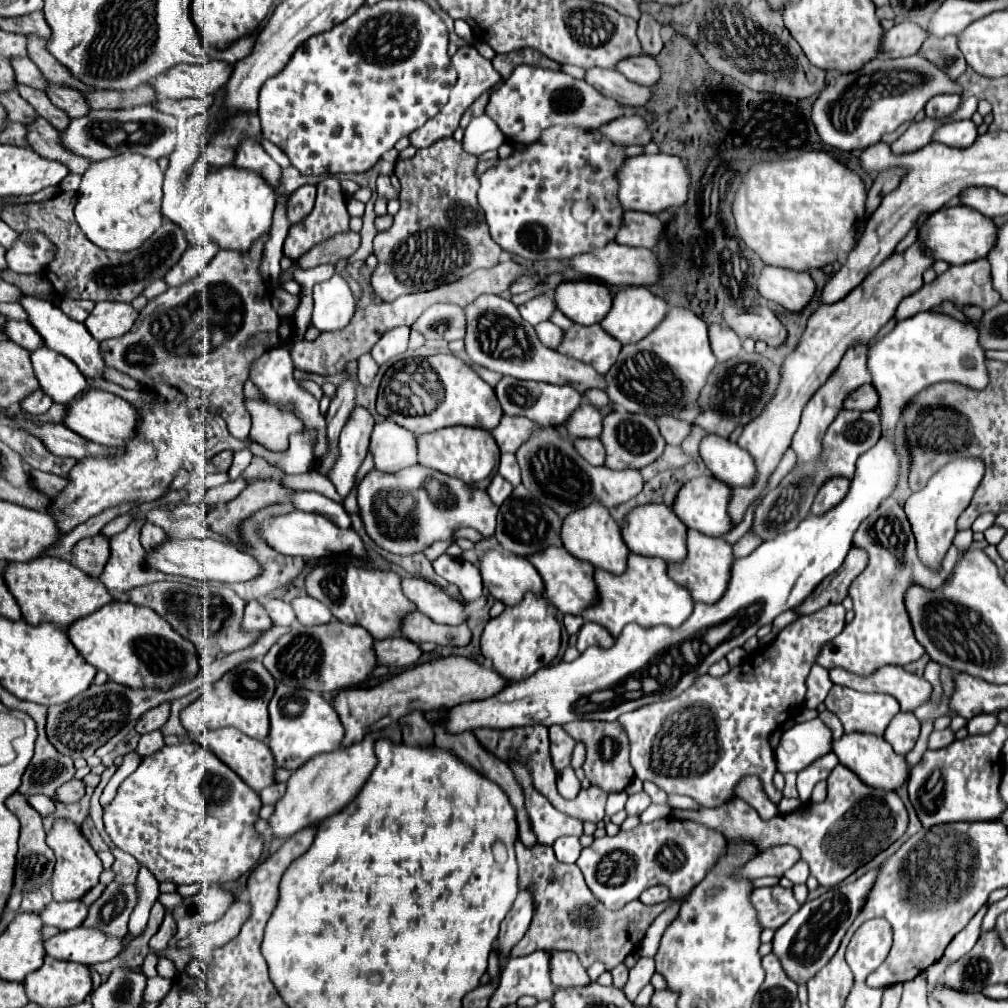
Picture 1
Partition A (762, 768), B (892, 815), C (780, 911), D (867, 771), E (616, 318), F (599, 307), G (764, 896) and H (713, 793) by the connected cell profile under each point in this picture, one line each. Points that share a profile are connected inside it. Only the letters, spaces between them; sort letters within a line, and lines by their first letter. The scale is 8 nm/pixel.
A H
B
C G
D
E
F

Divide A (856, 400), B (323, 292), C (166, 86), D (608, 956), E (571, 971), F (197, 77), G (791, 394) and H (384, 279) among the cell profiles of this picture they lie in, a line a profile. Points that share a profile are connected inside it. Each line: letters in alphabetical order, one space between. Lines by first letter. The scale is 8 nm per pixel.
A
B
C F
D
E
G
H

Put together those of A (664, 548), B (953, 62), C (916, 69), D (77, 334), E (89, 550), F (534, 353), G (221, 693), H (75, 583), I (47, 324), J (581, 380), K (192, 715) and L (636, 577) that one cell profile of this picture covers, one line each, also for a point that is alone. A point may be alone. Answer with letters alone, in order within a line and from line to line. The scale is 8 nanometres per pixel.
A
B
C
D I
E
F J
G K
H
L

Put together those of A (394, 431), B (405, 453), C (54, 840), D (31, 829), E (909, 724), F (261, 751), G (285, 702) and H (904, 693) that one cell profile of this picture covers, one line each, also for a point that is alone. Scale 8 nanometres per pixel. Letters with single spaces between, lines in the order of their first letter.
A B
C
D
E
F
G
H

